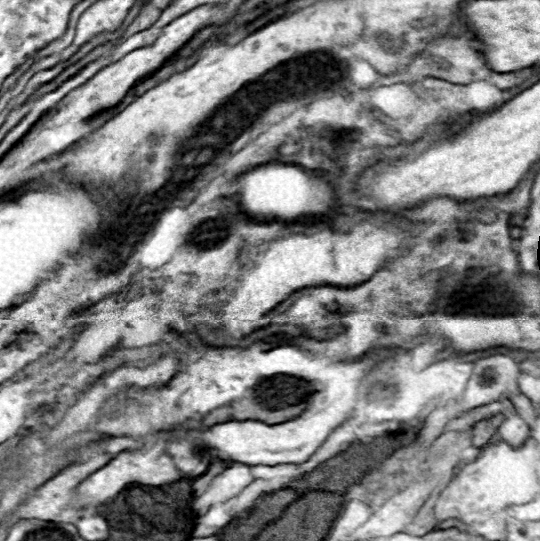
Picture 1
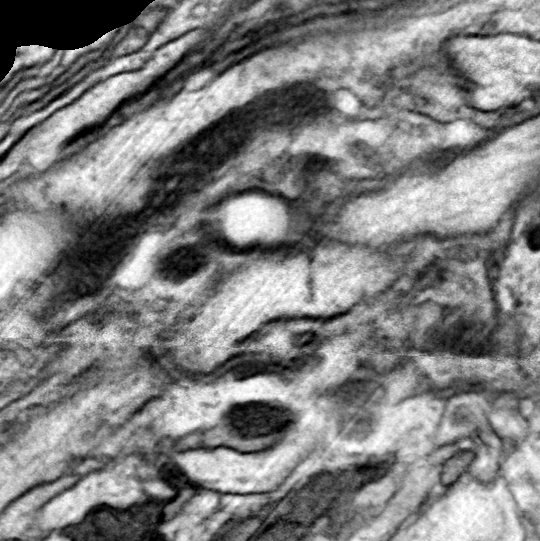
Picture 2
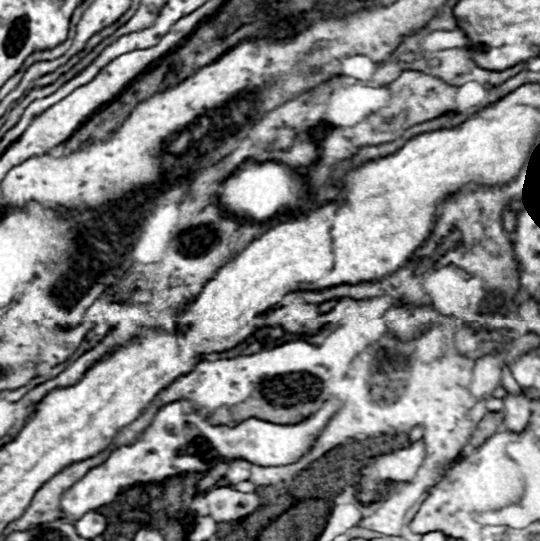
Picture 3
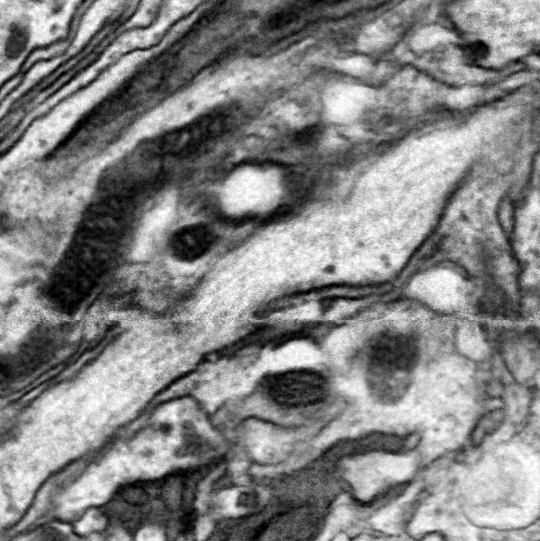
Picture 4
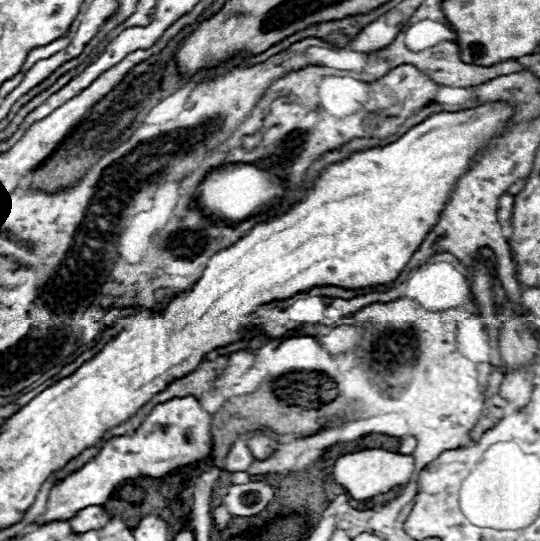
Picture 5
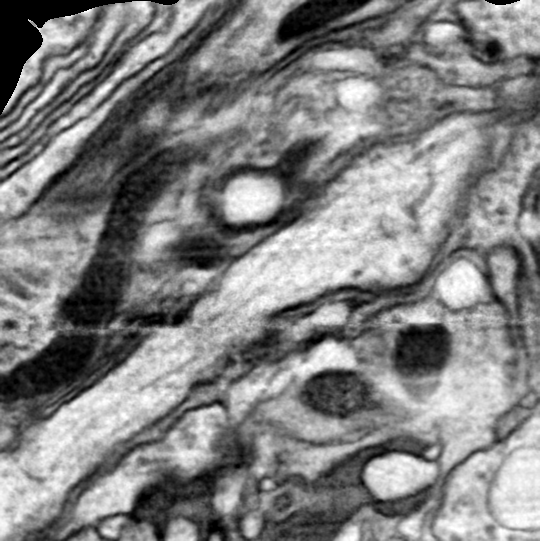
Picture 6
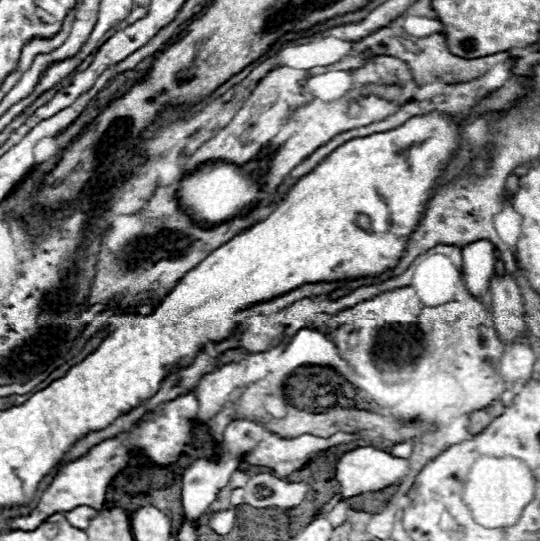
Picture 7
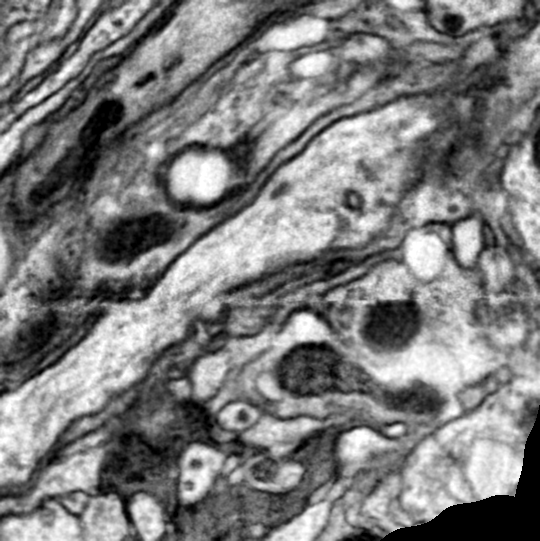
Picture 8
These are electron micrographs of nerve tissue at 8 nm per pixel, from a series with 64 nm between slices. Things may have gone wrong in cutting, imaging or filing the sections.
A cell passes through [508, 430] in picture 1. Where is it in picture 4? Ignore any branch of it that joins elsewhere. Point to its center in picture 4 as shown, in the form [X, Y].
[518, 398]

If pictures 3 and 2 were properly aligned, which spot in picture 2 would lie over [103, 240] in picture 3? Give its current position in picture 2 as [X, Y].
[82, 261]

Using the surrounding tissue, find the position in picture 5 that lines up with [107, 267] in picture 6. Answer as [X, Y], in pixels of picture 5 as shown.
[83, 258]

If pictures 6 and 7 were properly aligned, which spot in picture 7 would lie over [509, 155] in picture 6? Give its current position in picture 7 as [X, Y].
[487, 154]

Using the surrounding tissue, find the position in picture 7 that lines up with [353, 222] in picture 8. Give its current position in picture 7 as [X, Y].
[363, 242]

